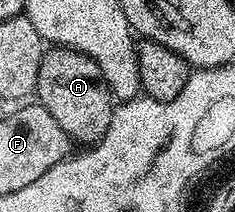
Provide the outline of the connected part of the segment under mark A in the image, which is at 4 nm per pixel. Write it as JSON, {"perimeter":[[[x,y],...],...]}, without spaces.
{"perimeter":[[[51,47],[43,55],[35,95],[56,124],[67,132],[73,143],[97,145],[111,124],[114,102],[103,74],[94,60],[66,47]]]}

